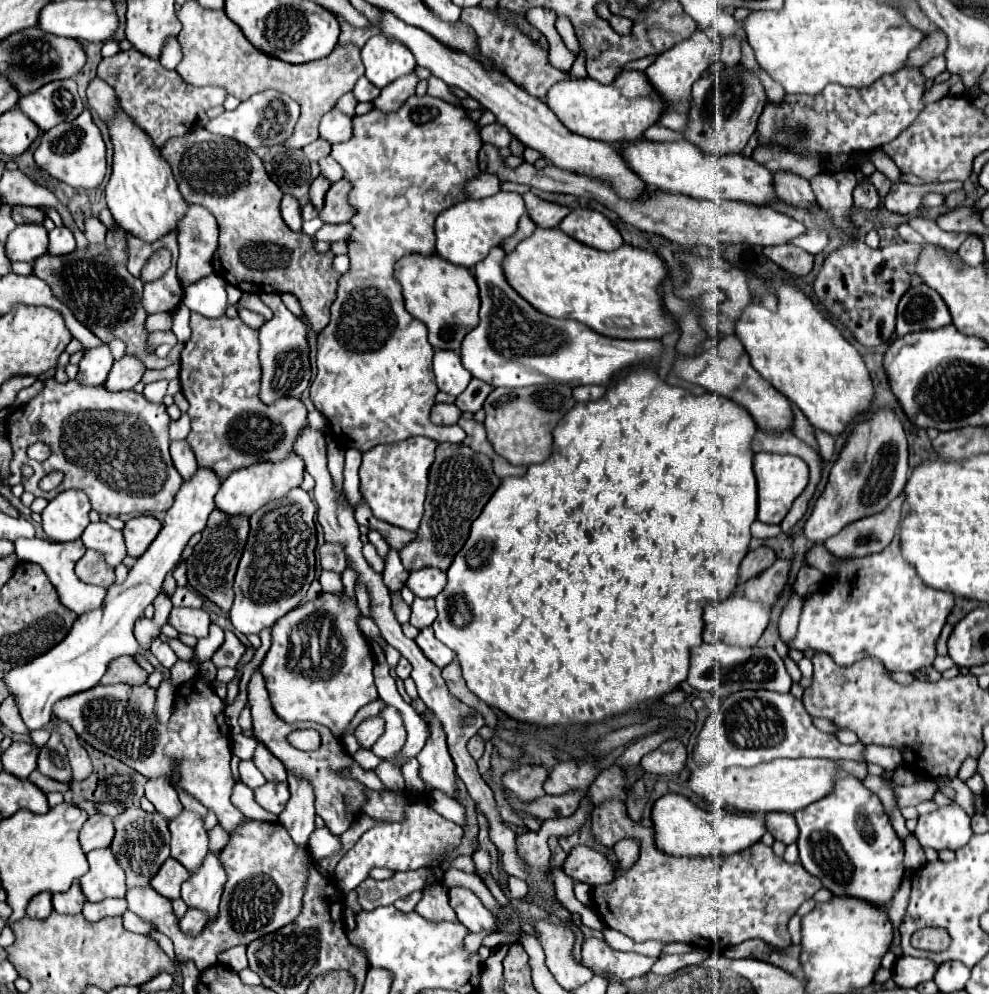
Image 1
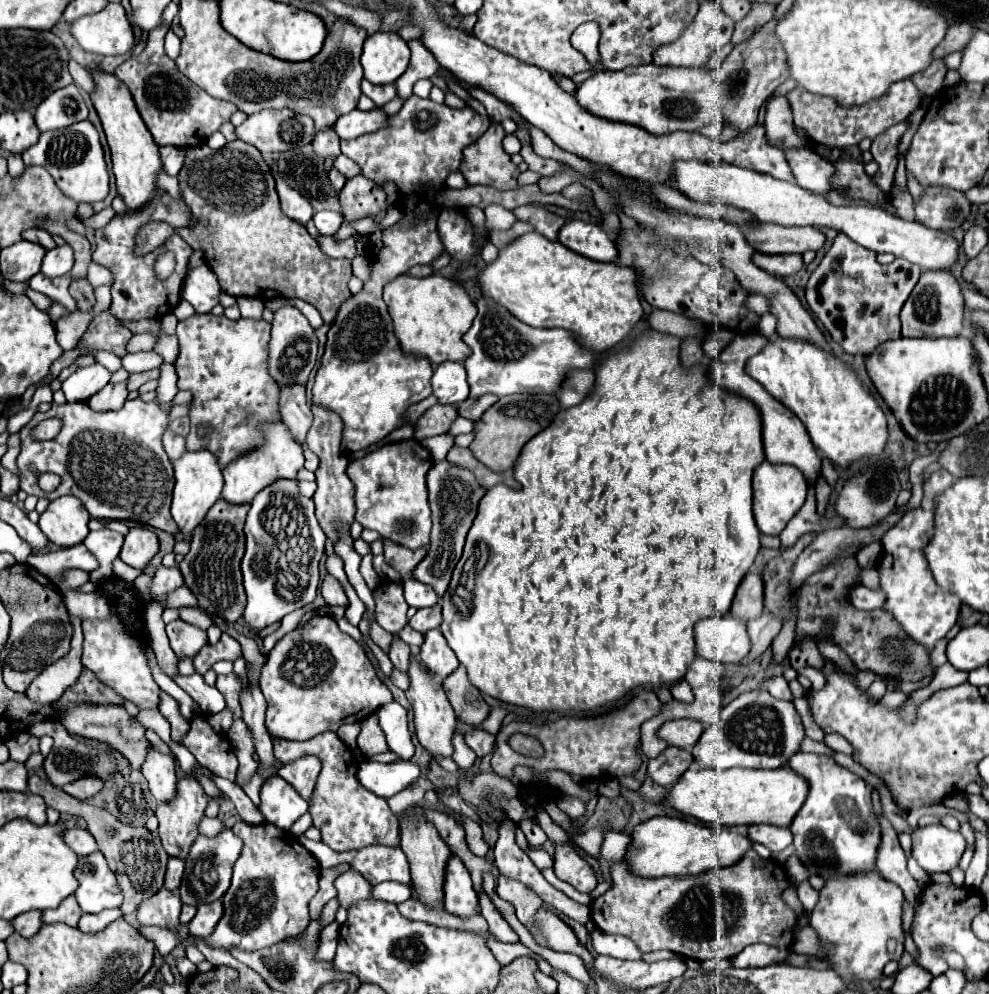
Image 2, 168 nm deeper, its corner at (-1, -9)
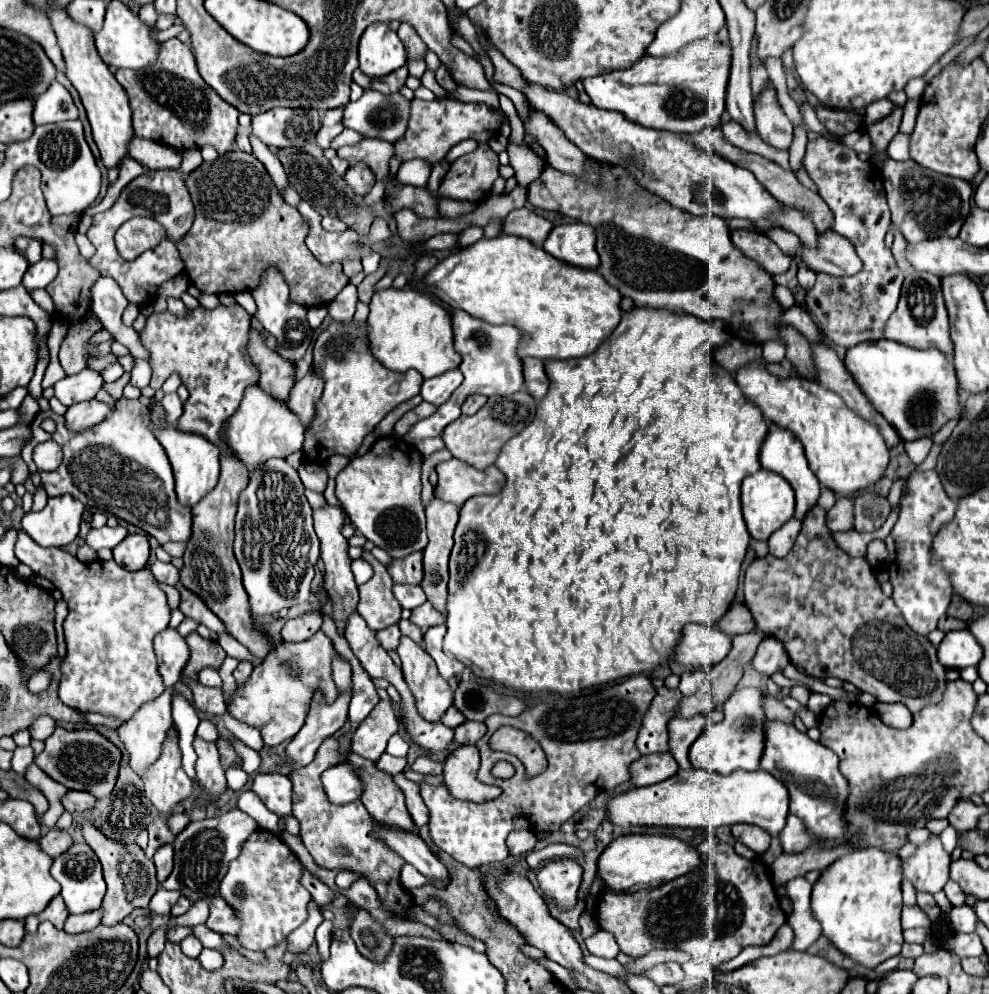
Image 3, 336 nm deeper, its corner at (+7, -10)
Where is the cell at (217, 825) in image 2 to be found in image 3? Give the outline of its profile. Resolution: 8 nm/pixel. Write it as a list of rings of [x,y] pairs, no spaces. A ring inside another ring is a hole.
[[[172,814],[170,818],[168,818],[168,830],[172,832],[172,834],[180,834],[180,830],[184,830],[184,826],[188,824],[188,816],[186,814]]]

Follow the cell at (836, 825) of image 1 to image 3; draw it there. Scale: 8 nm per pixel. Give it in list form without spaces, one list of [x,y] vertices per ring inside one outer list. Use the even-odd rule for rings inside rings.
[[[766,720],[760,768],[770,772],[788,788],[790,812],[804,820],[806,830],[812,836],[822,840],[838,840],[844,834],[846,822],[842,818],[842,812],[848,796],[848,782],[840,774],[838,756],[832,750],[828,750],[820,742],[810,740],[792,724],[780,720]]]

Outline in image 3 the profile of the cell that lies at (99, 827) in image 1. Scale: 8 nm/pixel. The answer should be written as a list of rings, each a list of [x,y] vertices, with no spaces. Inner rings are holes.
[[[52,828],[46,836],[42,836],[38,840],[40,848],[50,856],[50,858],[58,858],[64,850],[68,850],[68,846],[72,846],[72,838],[66,830],[58,830],[58,828]]]

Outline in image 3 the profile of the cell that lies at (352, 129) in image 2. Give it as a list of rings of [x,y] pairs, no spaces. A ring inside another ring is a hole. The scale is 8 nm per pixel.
[[[364,90],[362,98],[356,102],[348,102],[344,110],[344,126],[356,130],[364,138],[380,138],[390,144],[396,144],[400,138],[404,138],[406,128],[408,128],[408,118],[410,118],[410,100],[404,98],[400,92],[394,92],[390,96],[378,92],[378,90]]]

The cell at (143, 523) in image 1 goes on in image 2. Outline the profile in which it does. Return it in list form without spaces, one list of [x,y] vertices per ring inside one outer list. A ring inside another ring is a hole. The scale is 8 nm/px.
[[[132,527],[120,551],[120,559],[136,569],[144,569],[158,553],[158,535],[150,527]]]

